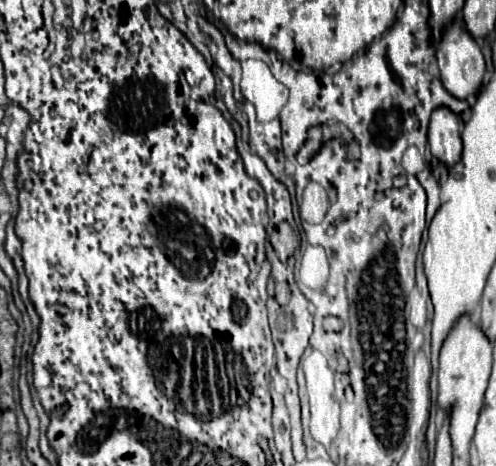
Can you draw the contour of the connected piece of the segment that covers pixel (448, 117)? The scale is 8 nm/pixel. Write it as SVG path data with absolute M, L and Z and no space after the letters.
M439 106L431 114L429 122L429 146L431 154L447 166L453 166L461 158L461 119L447 106Z

